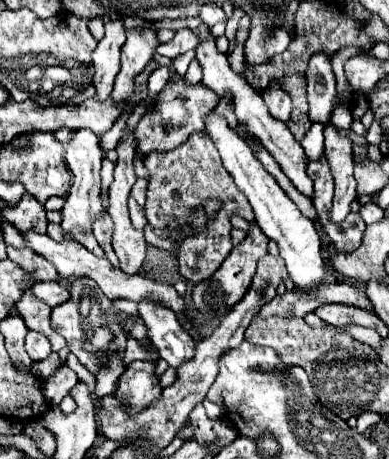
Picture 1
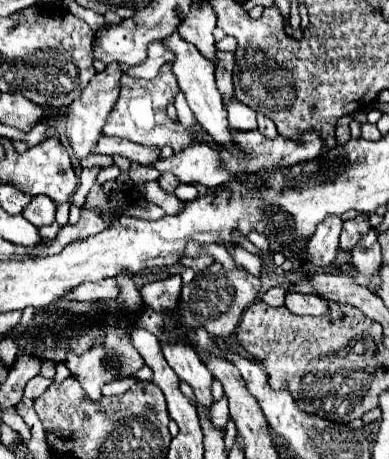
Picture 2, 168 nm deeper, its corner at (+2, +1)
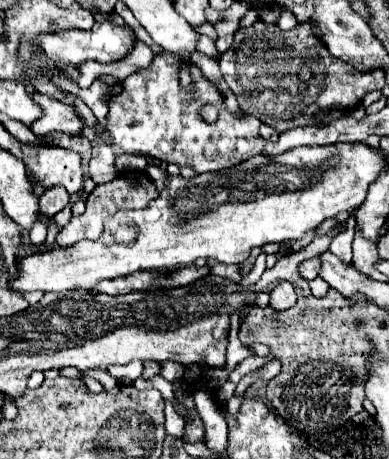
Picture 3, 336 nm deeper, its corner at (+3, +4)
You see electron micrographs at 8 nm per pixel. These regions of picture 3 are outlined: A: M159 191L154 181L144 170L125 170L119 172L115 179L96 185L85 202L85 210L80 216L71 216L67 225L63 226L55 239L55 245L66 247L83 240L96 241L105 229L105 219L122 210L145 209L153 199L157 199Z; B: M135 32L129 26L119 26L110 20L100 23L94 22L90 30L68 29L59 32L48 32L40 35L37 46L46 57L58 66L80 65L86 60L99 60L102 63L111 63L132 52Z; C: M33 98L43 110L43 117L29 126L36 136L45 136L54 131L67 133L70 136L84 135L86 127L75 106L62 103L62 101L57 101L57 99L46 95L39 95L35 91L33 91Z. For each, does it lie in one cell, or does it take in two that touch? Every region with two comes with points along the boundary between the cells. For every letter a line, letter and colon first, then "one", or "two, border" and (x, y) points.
A: one
B: one
C: one

